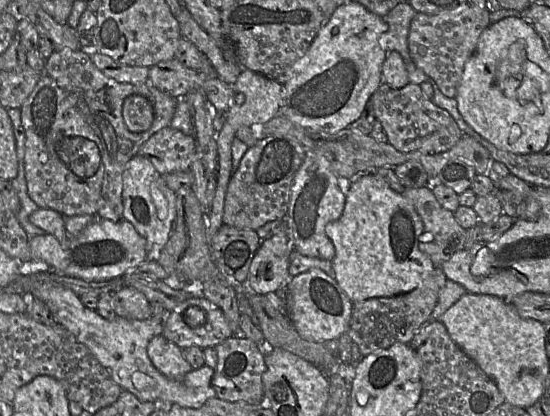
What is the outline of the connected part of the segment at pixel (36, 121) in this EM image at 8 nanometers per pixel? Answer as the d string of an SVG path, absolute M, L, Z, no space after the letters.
M43 74L20 111L26 136L24 169L29 197L39 208L53 209L63 216L97 215L105 172L103 146L78 109L75 97Z

